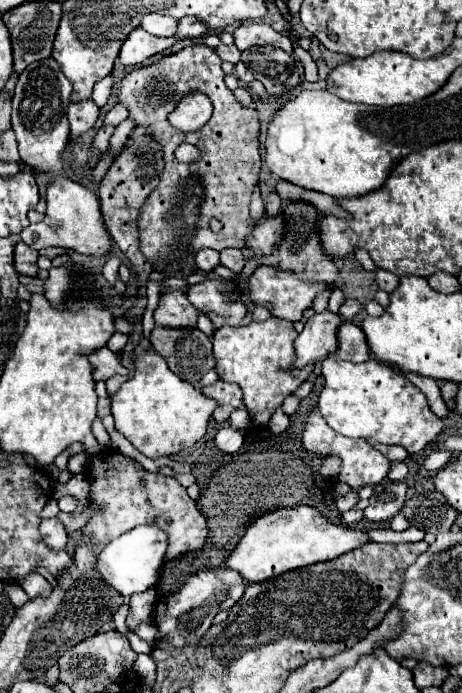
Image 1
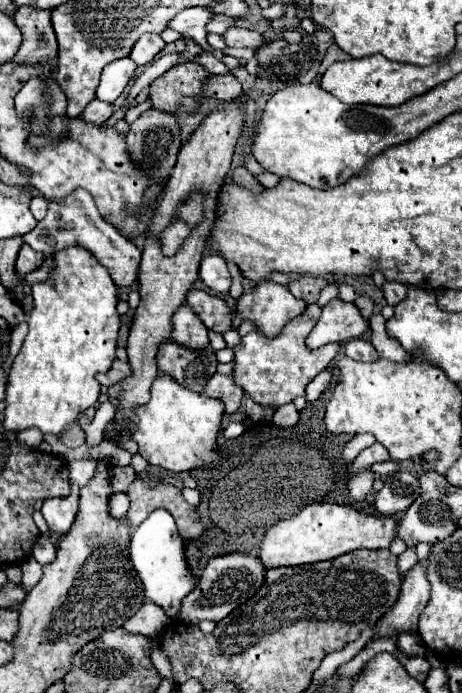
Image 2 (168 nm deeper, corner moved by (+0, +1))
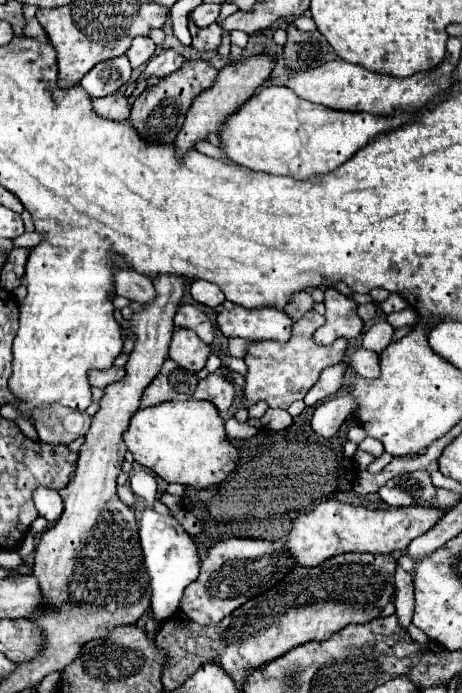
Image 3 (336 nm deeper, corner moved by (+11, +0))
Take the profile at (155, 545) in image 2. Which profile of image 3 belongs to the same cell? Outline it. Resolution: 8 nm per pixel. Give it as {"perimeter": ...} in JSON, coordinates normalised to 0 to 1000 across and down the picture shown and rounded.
{"perimeter":[[[323,724],[310,736],[305,753],[301,753],[301,785],[310,794],[310,811],[314,825],[323,831],[327,843],[327,883],[340,898],[353,898],[387,883],[387,869],[396,860],[396,851],[426,837],[431,825],[431,799],[426,788],[418,785],[413,773],[383,756],[379,747],[340,742],[331,736],[331,727]]]}

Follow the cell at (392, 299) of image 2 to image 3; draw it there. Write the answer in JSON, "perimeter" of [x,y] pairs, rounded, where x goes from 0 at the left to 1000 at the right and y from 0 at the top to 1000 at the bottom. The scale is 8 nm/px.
{"perimeter":[[[842,424],[842,430],[838,433],[829,433],[825,439],[825,447],[833,450],[833,453],[846,453],[846,450],[859,450],[859,447],[877,447],[885,439],[881,439],[881,433],[872,433],[872,427],[868,424]]]}

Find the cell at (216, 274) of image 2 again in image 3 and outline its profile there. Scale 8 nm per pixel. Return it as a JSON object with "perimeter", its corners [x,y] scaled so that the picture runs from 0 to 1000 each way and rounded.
{"perimeter":[[[422,404],[413,410],[413,427],[422,436],[435,436],[435,439],[457,442],[457,444],[470,444],[487,433],[478,416],[470,410],[448,407],[448,404]]]}

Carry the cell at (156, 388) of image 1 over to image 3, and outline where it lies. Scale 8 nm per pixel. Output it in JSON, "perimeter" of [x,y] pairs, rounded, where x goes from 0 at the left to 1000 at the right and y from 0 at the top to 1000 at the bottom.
{"perimeter":[[[418,574],[301,589],[266,626],[266,635],[292,667],[323,675],[357,696],[387,696],[422,704],[448,704],[483,696],[517,661],[513,646],[491,638],[483,603],[470,589],[457,580]]]}

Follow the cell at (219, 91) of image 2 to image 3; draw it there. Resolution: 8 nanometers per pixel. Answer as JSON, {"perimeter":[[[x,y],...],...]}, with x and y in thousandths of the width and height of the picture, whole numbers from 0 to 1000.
{"perimeter":[[[405,87],[396,98],[357,110],[357,115],[327,130],[314,130],[288,150],[279,179],[297,188],[305,202],[323,208],[374,208],[392,179],[400,173],[400,162],[409,159],[413,147],[444,130],[452,130],[470,115],[470,101],[448,92],[444,87]]]}

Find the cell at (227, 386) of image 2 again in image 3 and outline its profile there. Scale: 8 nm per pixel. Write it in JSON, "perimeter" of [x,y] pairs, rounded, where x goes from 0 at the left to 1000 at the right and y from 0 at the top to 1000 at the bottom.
{"perimeter":[[[461,537],[461,540],[444,543],[439,548],[431,548],[426,563],[418,566],[418,574],[426,574],[426,577],[452,577],[452,580],[461,580],[470,586],[474,595],[491,595],[496,586],[504,583],[509,560],[478,540]]]}

